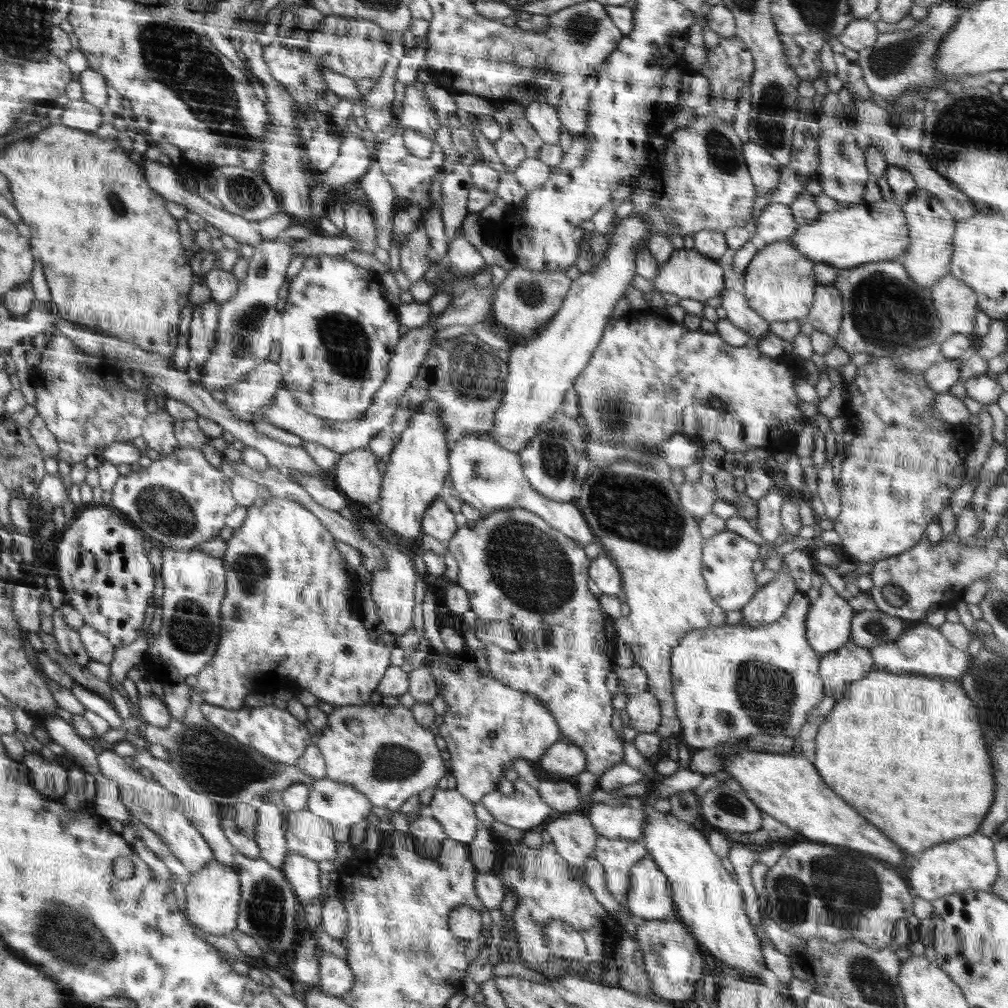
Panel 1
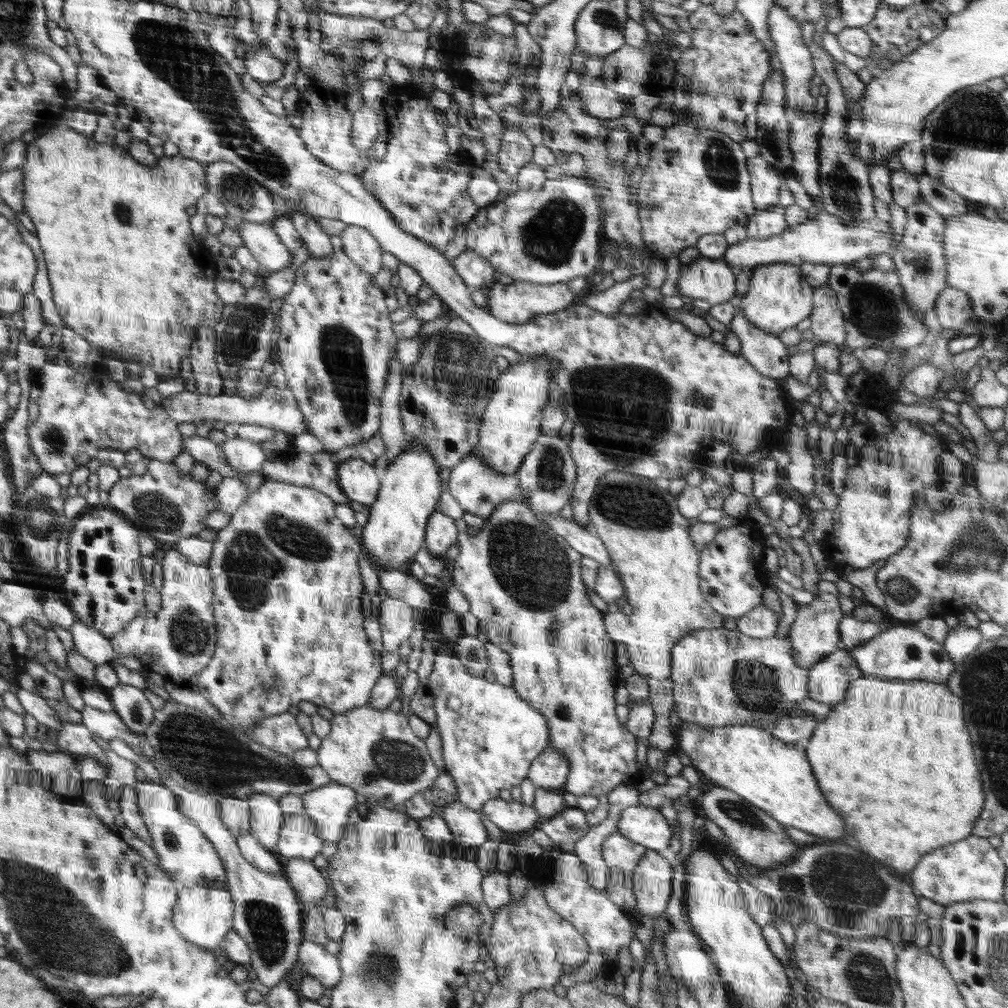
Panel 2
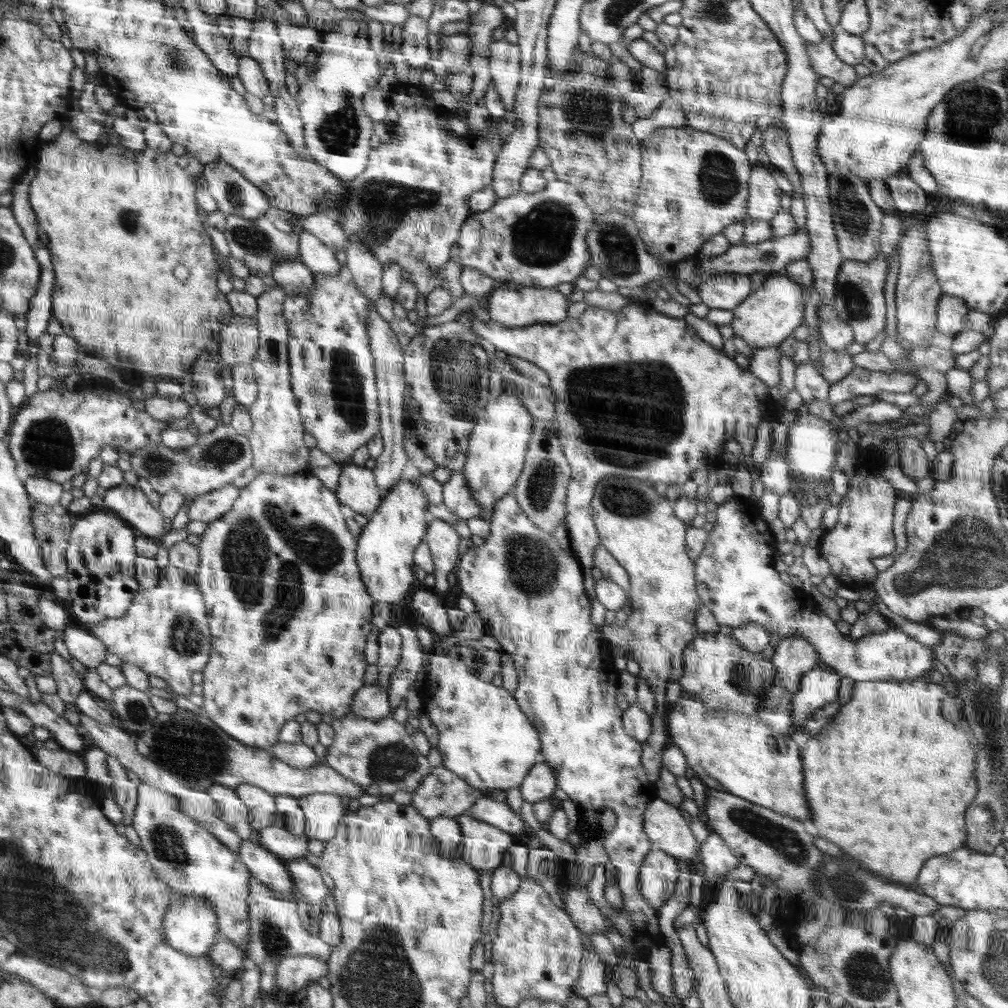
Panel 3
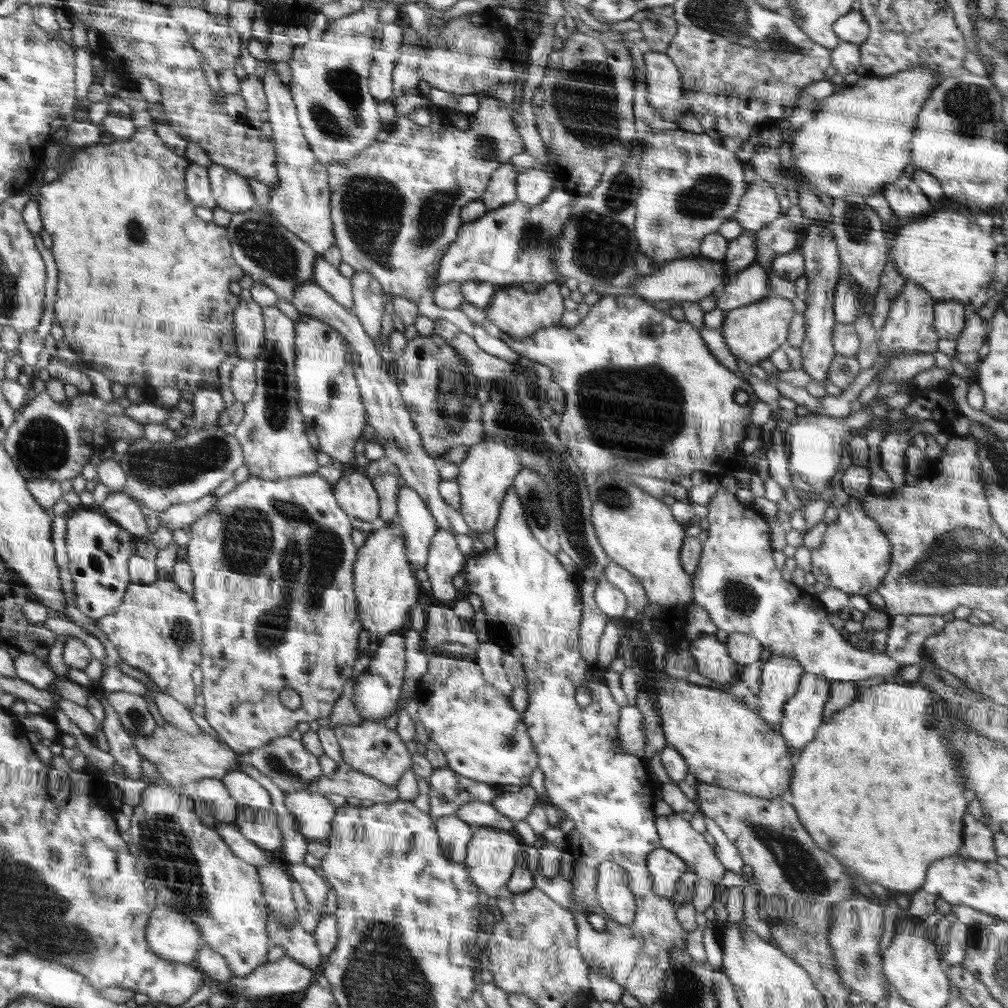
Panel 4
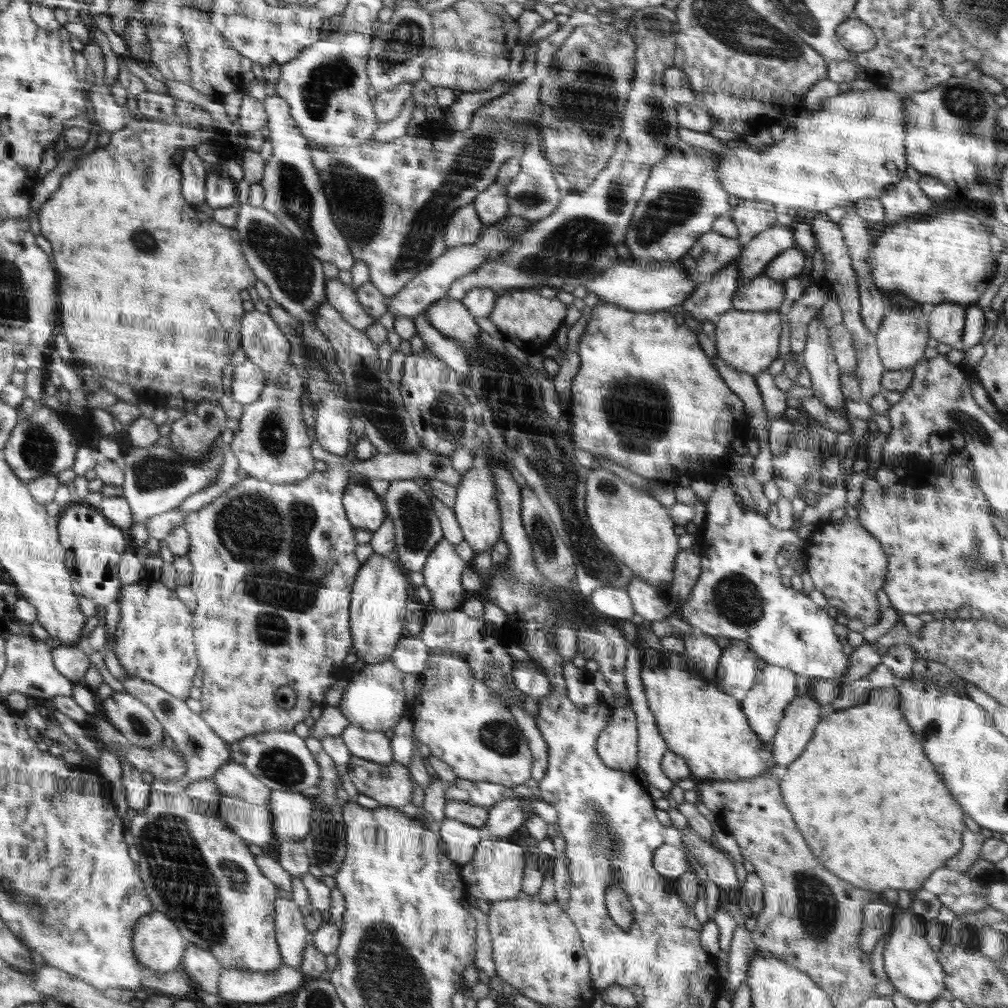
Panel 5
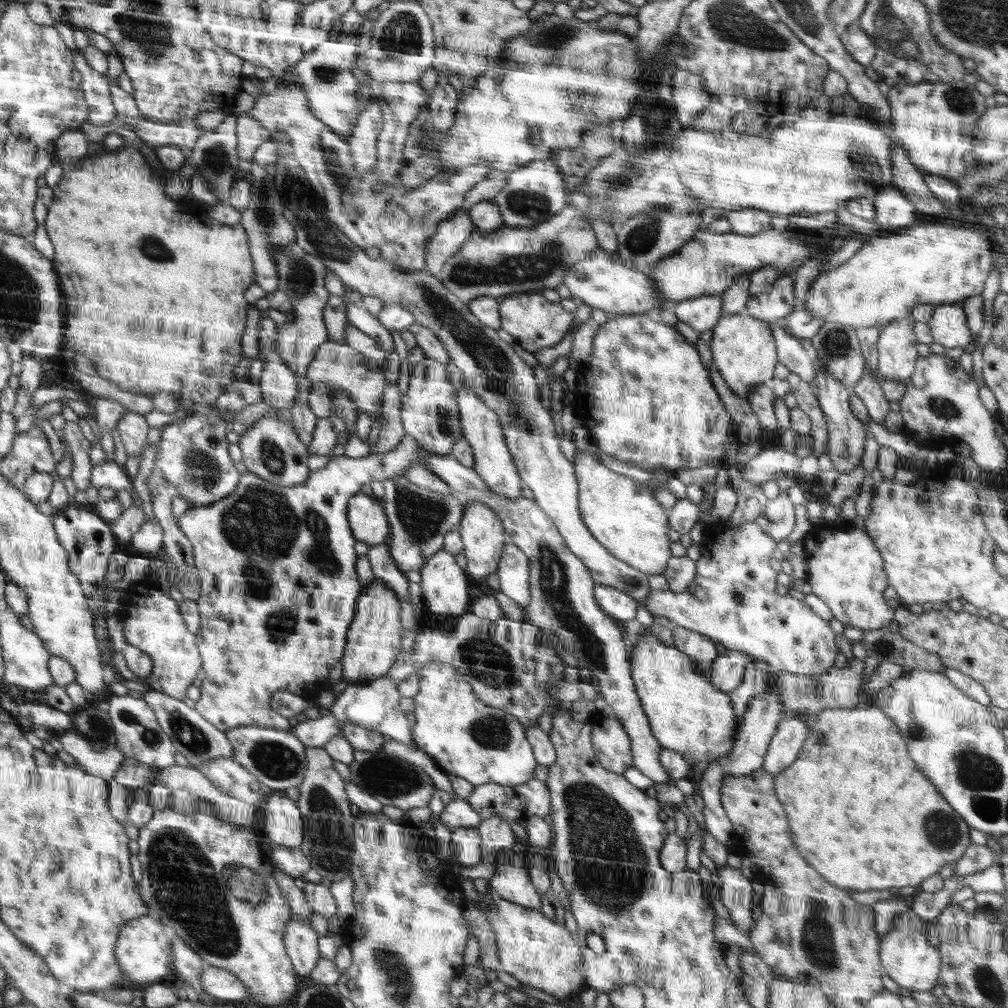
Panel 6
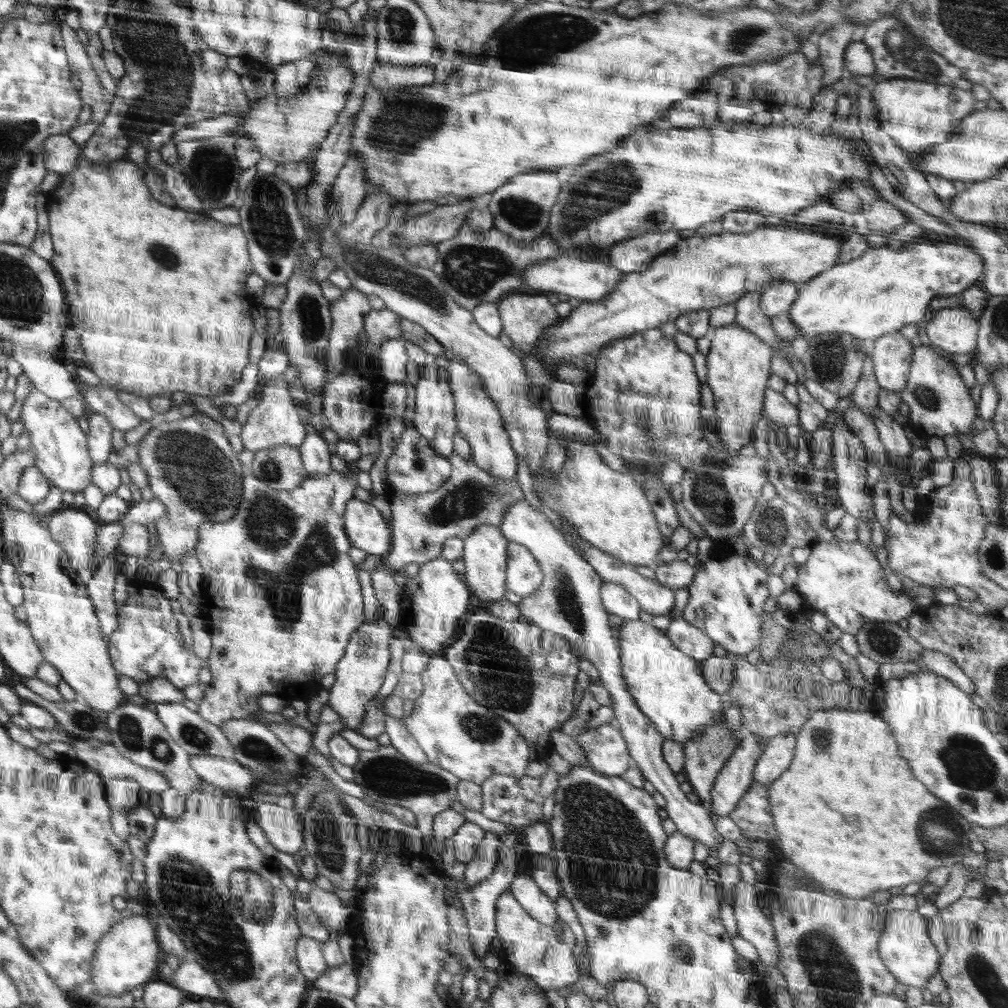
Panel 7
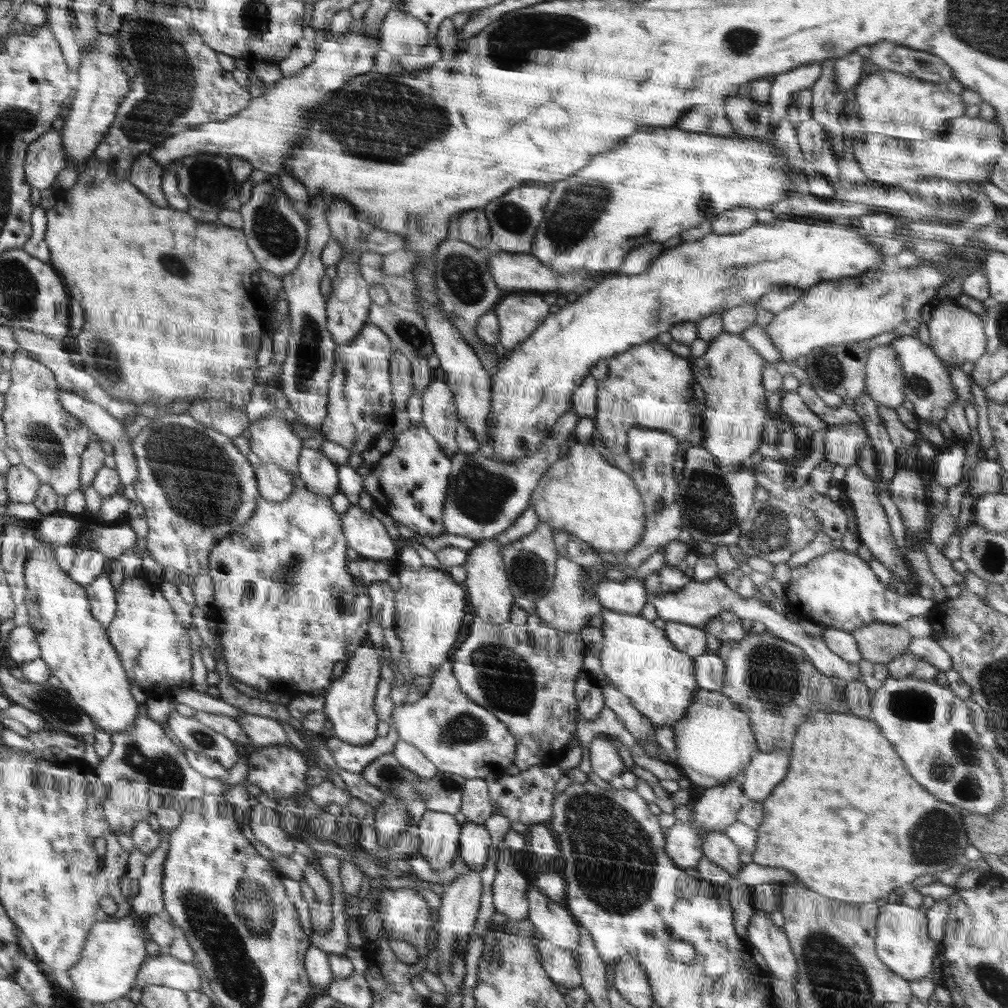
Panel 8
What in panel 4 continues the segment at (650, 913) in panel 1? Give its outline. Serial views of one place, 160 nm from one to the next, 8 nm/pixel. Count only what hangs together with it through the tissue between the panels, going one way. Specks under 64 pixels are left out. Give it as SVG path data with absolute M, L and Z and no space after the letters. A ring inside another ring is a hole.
M658 847L647 856L647 869L653 884L653 893L672 898L676 892L674 886L686 872L686 864L679 856L665 848Z

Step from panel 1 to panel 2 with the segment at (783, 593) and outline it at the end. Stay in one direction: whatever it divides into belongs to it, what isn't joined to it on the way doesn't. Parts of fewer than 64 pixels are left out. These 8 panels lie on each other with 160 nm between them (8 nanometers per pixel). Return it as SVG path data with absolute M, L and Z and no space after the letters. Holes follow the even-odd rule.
M763 604L737 617L738 631L750 638L770 638L776 633L778 625L776 612Z

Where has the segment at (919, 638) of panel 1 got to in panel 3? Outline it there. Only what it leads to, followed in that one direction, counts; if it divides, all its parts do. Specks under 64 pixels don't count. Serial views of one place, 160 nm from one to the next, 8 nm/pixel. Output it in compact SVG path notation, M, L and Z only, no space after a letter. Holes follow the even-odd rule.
M736 495L717 506L714 528L695 560L695 585L701 604L708 607L718 624L735 629L752 621L766 627L781 640L800 635L814 646L818 664L828 666L842 678L853 681L911 681L926 676L935 660L929 646L916 642L901 629L891 625L882 634L860 639L841 634L835 622L822 610L809 591L796 589L780 579L774 569L777 541L761 516L760 505L742 506Z

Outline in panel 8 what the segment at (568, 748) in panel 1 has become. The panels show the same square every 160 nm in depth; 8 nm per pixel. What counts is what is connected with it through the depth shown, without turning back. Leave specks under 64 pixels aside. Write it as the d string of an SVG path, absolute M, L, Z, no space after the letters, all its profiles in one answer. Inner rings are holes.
M470 870L459 874L450 885L444 887L444 894L441 896L441 907L436 912L437 931L440 934L437 976L446 986L446 990L452 994L452 998L458 994L458 986L460 988L463 986L466 972L466 955L462 955L462 950L466 946L468 934L476 924L481 894L482 879L480 879L480 871Z

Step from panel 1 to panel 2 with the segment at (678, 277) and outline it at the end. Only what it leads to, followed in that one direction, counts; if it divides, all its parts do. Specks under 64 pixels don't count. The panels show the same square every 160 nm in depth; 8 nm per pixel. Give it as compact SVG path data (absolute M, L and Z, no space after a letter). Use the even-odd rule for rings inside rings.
M699 256L679 270L678 292L693 299L707 301L712 306L736 302L735 274L724 260ZM631 276L624 282L618 282L604 290L593 293L584 300L584 305L604 314L618 315L621 312L621 304L629 299L630 293L636 289L643 290L648 282L648 277Z

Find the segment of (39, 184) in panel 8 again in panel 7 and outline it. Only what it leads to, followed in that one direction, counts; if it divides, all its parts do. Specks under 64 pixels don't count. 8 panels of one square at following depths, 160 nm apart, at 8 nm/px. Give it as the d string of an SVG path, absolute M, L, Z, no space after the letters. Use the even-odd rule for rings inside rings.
M68 134L49 137L42 150L44 168L61 175L75 170L79 166L80 156L81 147Z

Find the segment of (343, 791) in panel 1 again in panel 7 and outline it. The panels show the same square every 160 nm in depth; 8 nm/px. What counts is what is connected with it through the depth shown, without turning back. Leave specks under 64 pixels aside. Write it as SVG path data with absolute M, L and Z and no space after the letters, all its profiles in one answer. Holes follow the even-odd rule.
M259 803L255 807L257 825L279 851L293 855L301 849L303 835L294 808L287 809L271 803Z

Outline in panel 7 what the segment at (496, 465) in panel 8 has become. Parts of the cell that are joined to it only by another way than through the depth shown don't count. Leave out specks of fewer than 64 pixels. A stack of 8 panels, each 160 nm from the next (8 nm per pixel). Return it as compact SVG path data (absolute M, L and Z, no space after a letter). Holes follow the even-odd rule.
M454 453L448 457L448 460L451 462L451 473L449 479L444 481L438 490L415 495L402 493L394 495L394 492L388 491L394 531L392 550L380 558L368 555L362 563L358 564L358 569L371 573L374 569L384 566L389 571L403 573L411 562L422 565L440 557L443 544L449 538L465 539L476 526L482 523L499 528L505 510L512 503L524 500L516 476L512 480L504 481L478 468L472 459L464 460Z

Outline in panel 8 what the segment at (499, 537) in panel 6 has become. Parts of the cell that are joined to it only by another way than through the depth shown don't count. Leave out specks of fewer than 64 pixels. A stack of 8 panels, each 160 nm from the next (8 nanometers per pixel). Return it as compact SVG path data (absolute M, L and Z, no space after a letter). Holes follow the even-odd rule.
M483 538L479 543L467 551L467 557L463 566L466 569L466 592L470 604L474 607L475 616L500 624L509 621L511 606L515 603L514 596L509 589L509 580L506 576L502 558L502 545L496 538Z

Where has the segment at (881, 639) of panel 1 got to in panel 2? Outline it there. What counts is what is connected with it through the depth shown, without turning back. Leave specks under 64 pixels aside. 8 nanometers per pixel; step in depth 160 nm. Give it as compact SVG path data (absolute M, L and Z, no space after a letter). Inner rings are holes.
M851 614L842 617L838 632L840 632L840 643L848 649L848 651L864 645L868 640L875 638L880 633L890 629L890 623L882 621L875 623L874 621L861 621L854 618Z

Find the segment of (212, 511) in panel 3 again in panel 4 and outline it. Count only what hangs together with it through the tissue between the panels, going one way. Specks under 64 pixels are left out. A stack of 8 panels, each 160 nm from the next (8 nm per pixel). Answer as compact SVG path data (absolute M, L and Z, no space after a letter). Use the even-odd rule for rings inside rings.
M206 495L190 502L174 504L158 513L159 526L166 526L171 531L189 527L217 508L218 501L214 495Z

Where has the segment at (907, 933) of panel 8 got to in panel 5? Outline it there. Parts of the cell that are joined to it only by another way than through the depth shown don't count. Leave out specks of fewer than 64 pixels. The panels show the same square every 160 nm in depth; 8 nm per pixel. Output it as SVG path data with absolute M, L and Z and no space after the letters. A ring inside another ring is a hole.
M900 930L890 933L883 952L884 968L895 990L919 1002L932 1002L940 997L945 989L945 972L937 952L918 934L906 934Z

